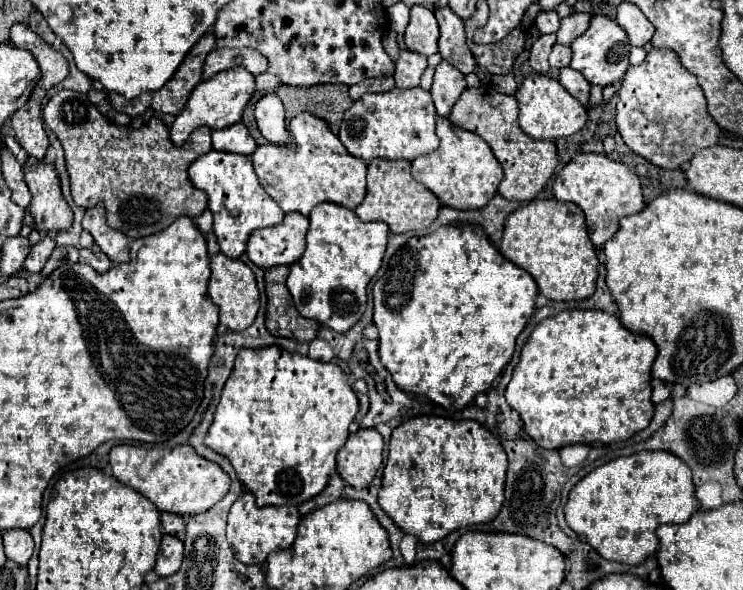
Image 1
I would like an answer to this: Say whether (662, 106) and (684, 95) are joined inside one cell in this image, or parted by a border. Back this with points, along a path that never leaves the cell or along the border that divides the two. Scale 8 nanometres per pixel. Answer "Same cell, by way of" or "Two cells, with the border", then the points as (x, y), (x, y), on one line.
Same cell, by way of (673, 105)

